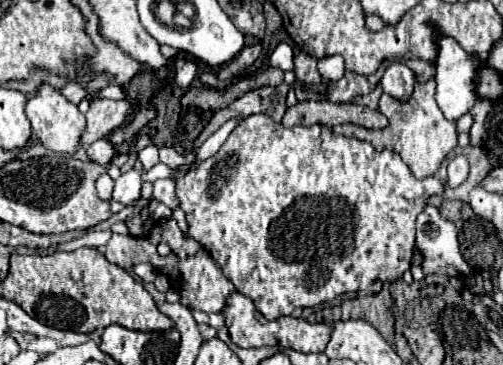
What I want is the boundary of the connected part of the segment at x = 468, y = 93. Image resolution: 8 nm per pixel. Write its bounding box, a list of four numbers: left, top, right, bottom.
[435,36,479,120]

